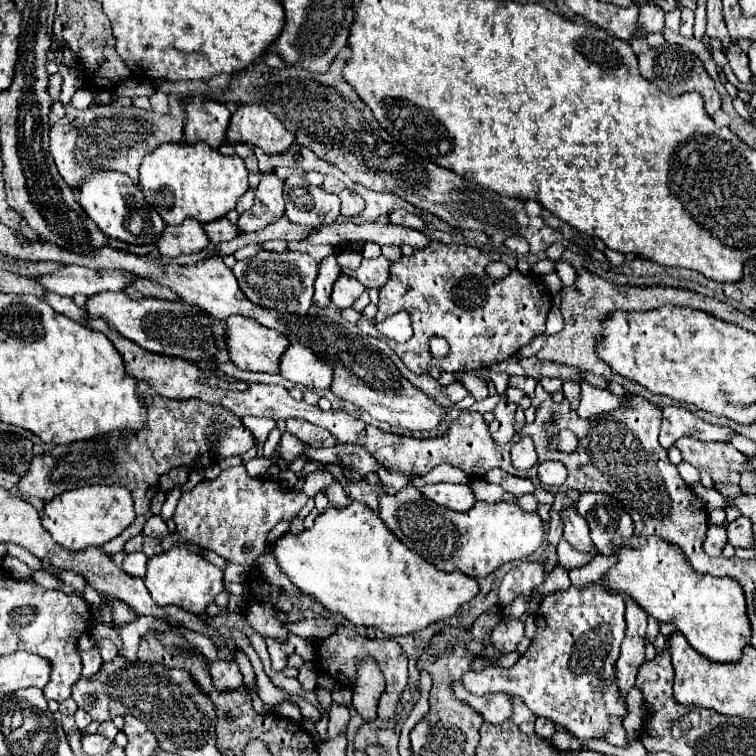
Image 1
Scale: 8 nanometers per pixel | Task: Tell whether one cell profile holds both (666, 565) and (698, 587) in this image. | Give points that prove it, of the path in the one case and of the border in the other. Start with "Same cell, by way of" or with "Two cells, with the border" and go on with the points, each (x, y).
Same cell, by way of (697, 590)

